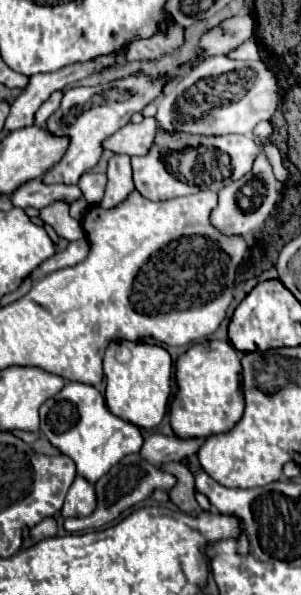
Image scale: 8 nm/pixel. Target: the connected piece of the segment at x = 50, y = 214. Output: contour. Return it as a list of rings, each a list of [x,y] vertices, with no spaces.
[[[54,203],[54,205],[48,205],[40,211],[40,219],[44,223],[48,223],[56,233],[58,237],[66,239],[66,241],[78,241],[84,237],[84,229],[82,229],[82,223],[72,219],[70,213],[68,213],[68,205],[66,203]]]

